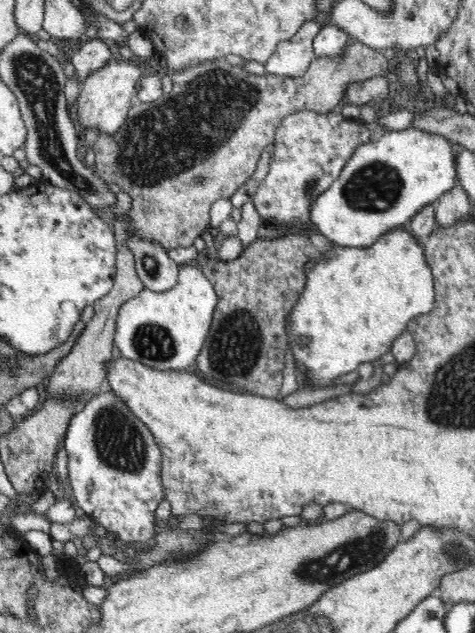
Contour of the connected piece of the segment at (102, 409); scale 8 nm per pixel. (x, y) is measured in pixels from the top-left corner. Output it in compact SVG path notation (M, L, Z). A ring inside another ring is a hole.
M110 394L94 396L80 412L70 418L64 448L68 454L68 468L70 480L76 496L76 504L88 514L94 524L100 524L108 534L116 536L120 542L126 544L150 544L156 536L156 512L160 502L166 500L166 492L162 488L162 450L154 438L154 434L136 418L126 404Z

